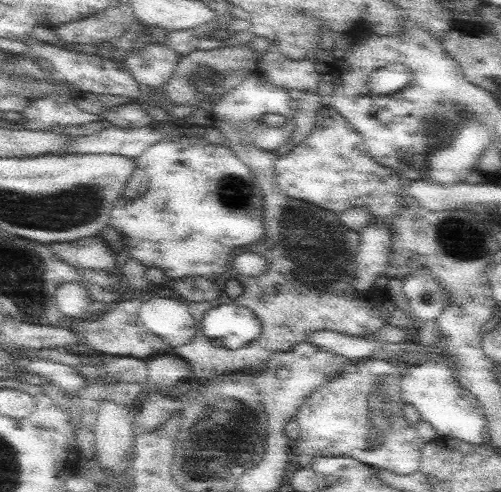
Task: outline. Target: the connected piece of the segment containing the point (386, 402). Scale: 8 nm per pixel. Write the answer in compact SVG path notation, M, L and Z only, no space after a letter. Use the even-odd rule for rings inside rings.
M374 358L362 362L350 362L340 375L316 387L298 408L295 419L299 424L296 445L301 467L312 467L314 457L352 456L376 469L386 469L398 475L412 474L421 470L424 439L418 435L418 427L410 425L404 417L405 402L401 397L401 380L404 367L394 366L388 360Z

